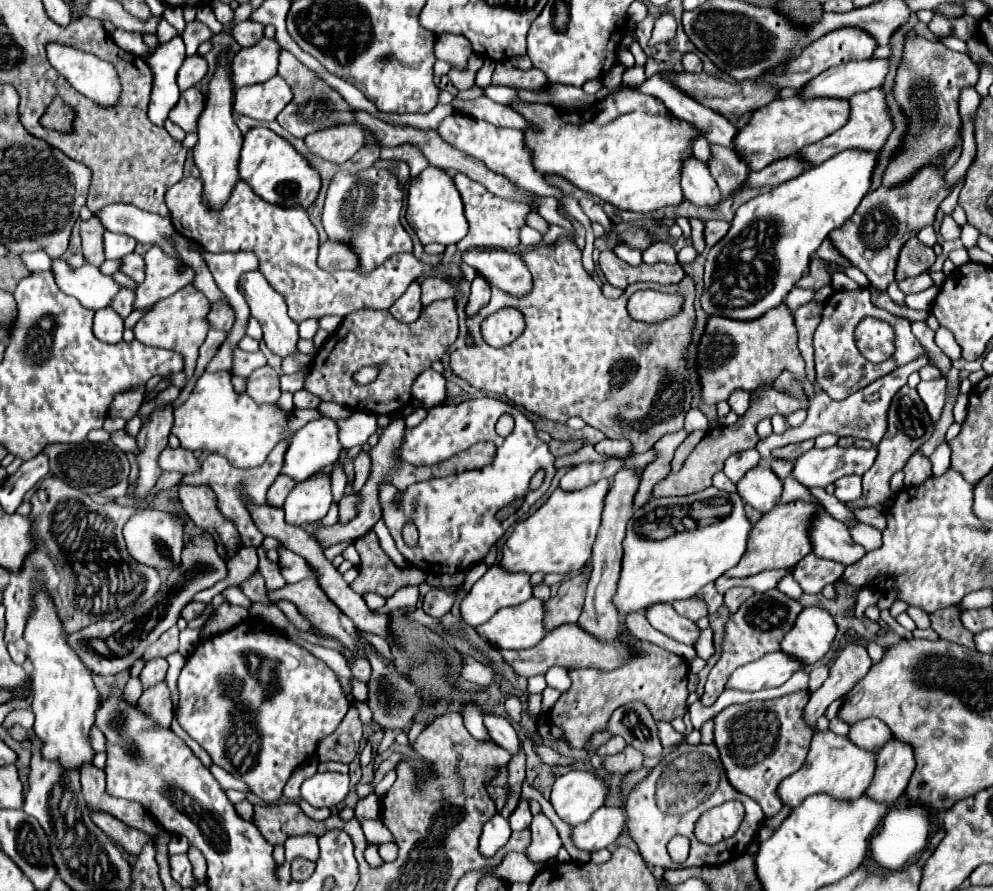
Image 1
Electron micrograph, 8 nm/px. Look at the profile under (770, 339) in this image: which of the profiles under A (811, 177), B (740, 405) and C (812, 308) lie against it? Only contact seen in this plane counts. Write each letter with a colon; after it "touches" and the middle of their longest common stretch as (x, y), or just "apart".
A: touches (748, 319)
B: touches (741, 389)
C: touches (799, 351)

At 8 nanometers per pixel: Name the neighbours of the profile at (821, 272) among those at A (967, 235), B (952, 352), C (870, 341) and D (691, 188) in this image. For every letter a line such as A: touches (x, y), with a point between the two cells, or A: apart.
A: apart
B: apart
C: apart
D: apart

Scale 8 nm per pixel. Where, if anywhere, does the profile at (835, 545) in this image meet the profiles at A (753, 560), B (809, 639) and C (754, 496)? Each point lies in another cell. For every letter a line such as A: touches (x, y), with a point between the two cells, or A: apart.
A: touches (808, 531)
B: apart
C: apart

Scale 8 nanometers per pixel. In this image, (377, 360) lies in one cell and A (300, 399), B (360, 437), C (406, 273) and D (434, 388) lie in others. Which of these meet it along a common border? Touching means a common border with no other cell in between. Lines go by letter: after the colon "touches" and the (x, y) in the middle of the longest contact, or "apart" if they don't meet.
A: touches (313, 394)
B: touches (366, 411)
C: touches (366, 307)
D: touches (415, 380)

